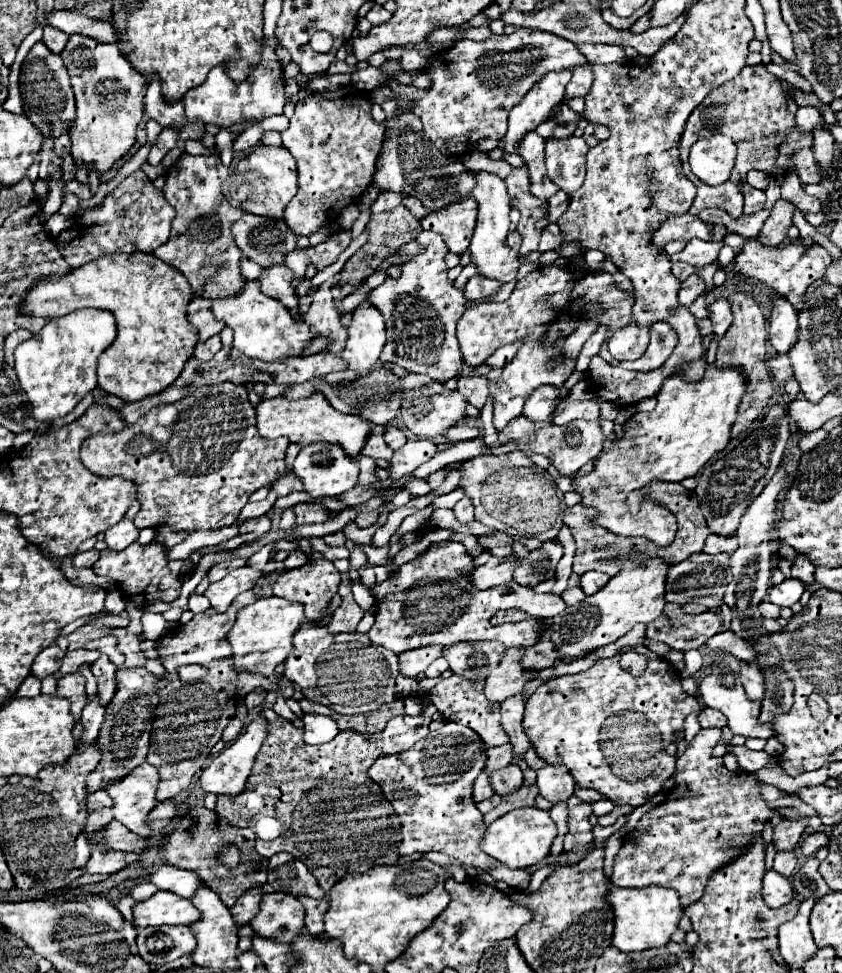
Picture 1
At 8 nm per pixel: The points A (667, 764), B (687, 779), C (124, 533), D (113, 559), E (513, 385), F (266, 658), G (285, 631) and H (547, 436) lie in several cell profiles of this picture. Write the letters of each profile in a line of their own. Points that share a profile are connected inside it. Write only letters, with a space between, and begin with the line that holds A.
A
B
C
D
E
F G
H

